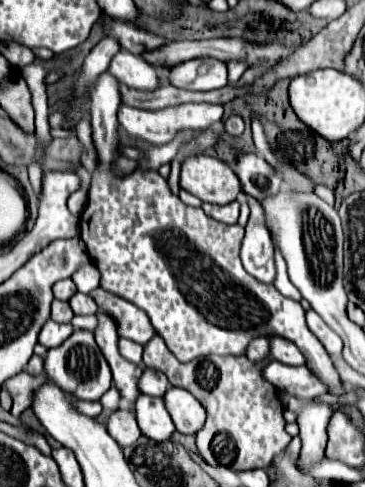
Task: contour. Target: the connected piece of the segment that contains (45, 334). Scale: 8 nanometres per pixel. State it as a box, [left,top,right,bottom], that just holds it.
[38,320,74,348]

